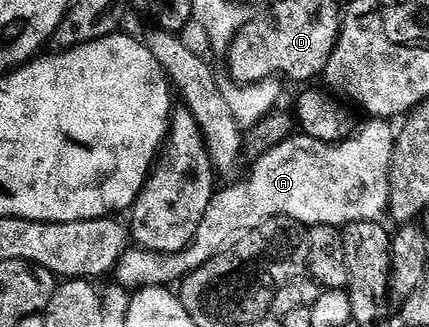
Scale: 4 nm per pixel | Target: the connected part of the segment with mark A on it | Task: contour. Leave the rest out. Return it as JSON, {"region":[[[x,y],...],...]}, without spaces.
{"region":[[[367,119],[367,122],[364,125],[362,122],[346,141],[337,141],[334,145],[306,135],[288,137],[286,141],[282,141],[258,158],[252,164],[255,166],[252,167],[251,174],[244,181],[239,181],[228,189],[220,188],[216,192],[205,211],[205,219],[201,219],[201,227],[197,227],[197,235],[184,249],[176,253],[158,253],[138,247],[128,248],[113,270],[114,280],[130,291],[151,286],[174,286],[193,271],[197,271],[197,267],[209,263],[209,259],[215,258],[236,237],[274,217],[288,217],[308,227],[342,227],[354,221],[379,221],[382,213],[384,216],[389,209],[389,175],[397,136],[396,130],[391,130],[391,125],[392,122],[387,119]]]}

